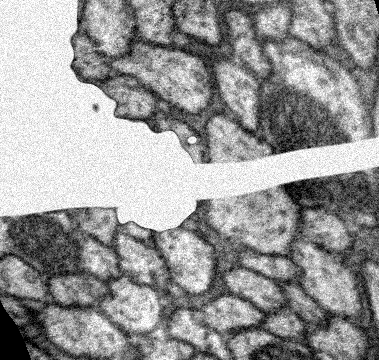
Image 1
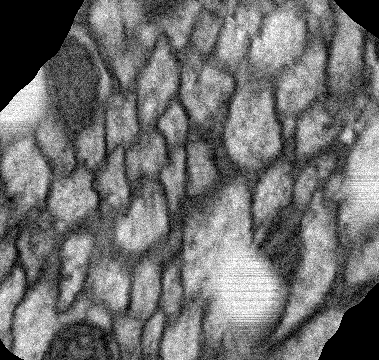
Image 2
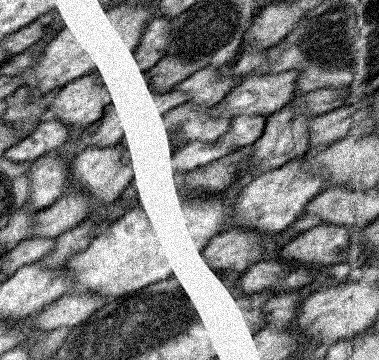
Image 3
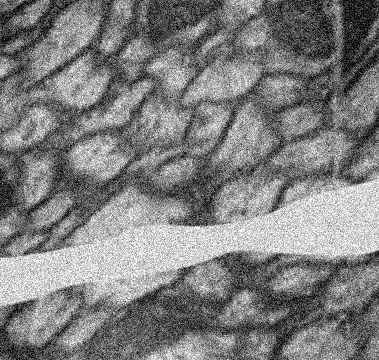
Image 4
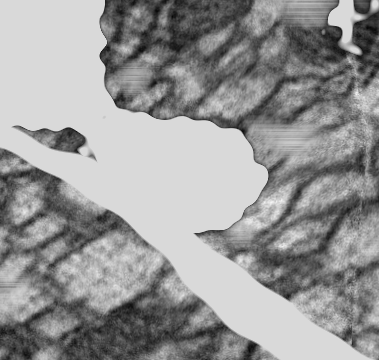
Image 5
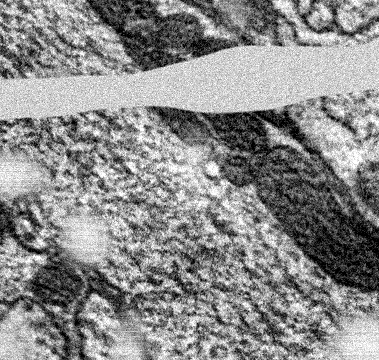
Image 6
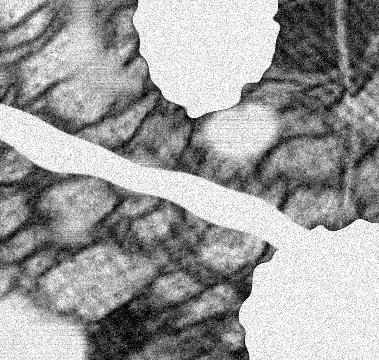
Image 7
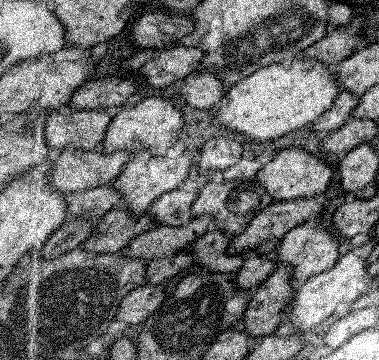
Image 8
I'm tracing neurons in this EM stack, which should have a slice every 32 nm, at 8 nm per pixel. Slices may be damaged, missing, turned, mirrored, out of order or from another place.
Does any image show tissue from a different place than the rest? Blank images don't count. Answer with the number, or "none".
6

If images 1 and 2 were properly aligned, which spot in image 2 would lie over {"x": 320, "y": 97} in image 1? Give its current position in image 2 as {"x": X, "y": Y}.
{"x": 308, "y": 252}

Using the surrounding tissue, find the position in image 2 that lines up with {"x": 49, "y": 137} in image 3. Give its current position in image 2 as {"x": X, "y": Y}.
{"x": 76, "y": 258}

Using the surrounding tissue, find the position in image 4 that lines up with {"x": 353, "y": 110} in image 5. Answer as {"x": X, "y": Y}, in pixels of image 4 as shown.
{"x": 327, "y": 122}

